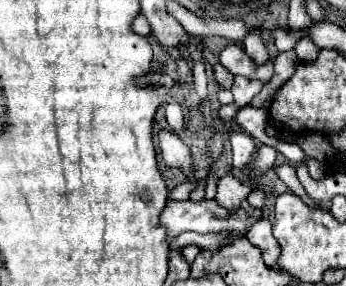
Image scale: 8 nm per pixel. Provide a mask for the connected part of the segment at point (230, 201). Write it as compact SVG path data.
M224 176L218 182L216 202L224 208L238 208L240 202L250 194L252 188L248 184L238 182L234 176Z

